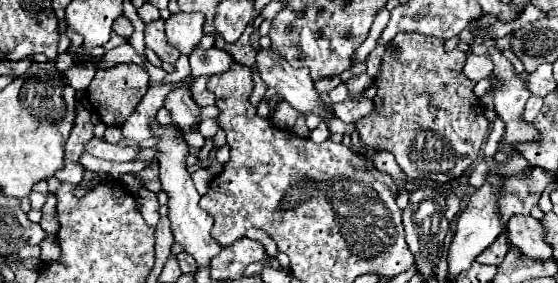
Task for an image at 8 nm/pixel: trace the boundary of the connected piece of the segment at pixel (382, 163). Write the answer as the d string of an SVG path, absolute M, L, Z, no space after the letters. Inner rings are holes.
M378 152L378 154L374 154L374 156L368 156L370 160L374 160L374 166L376 166L376 170L380 170L380 172L384 172L384 174L388 174L388 176L392 176L394 180L400 180L400 182L408 182L410 179L406 174L402 174L400 170L400 166L396 164L396 160L394 160L394 156L390 154L390 152Z

